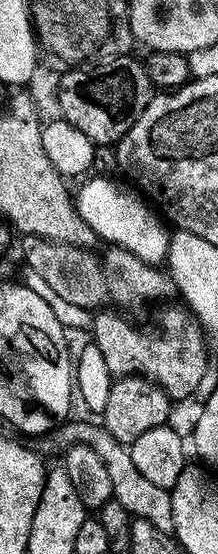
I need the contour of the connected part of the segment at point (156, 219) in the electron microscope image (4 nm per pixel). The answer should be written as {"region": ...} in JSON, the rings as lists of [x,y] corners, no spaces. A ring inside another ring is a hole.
{"region":[[[87,179],[83,180],[85,183],[81,185],[80,192],[75,192],[74,202],[82,221],[90,227],[97,240],[105,239],[105,244],[121,247],[144,263],[163,264],[168,255],[170,238],[165,220],[131,186],[123,187],[112,179]]]}

